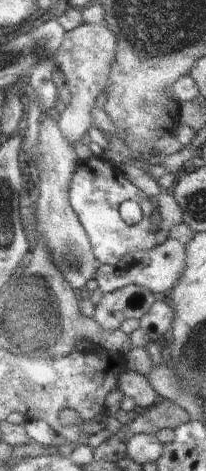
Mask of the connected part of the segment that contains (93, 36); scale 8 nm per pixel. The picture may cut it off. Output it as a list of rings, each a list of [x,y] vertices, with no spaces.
[[[84,22],[73,30],[65,31],[61,48],[56,54],[56,62],[66,78],[65,81],[70,92],[70,103],[60,114],[57,123],[65,140],[73,147],[77,142],[87,140],[87,130],[94,125],[91,117],[92,109],[97,97],[107,92],[109,72],[111,72],[111,64],[115,60],[116,48],[117,37],[106,23]]]

